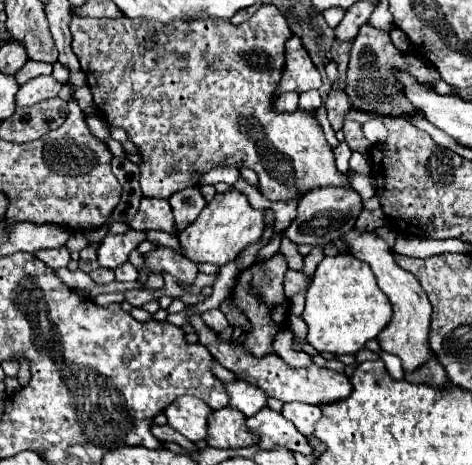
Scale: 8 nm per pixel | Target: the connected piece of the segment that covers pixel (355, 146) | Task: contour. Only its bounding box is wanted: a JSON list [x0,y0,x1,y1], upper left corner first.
[344,119,370,153]

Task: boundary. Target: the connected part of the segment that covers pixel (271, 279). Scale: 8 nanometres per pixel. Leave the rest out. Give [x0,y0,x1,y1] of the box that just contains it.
[232,253,288,357]

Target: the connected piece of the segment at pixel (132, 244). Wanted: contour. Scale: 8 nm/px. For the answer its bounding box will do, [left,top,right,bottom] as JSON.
[98,231,146,269]

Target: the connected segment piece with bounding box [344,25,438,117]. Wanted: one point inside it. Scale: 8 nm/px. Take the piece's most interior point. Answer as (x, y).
(371, 86)

